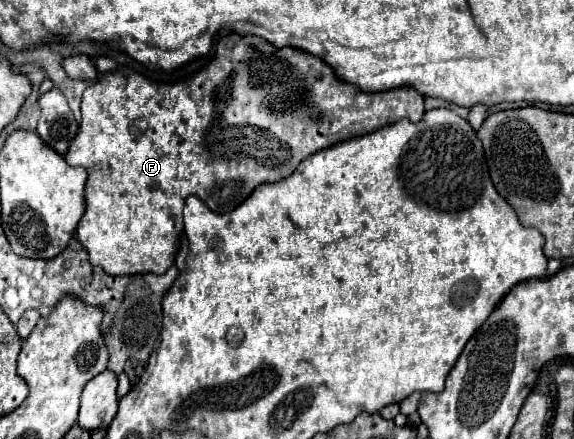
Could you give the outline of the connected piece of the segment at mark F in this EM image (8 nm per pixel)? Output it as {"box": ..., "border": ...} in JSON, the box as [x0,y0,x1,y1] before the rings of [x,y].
{"box":[65,33,425,275],"border":[[[229,33],[229,35],[223,35],[219,39],[219,43],[215,47],[215,57],[211,59],[211,63],[187,81],[151,83],[143,75],[139,75],[137,71],[133,71],[129,67],[113,71],[113,73],[105,73],[99,81],[95,81],[93,85],[89,85],[83,91],[81,113],[83,113],[83,117],[81,117],[79,133],[75,135],[75,139],[69,145],[69,151],[65,153],[65,161],[69,165],[81,165],[89,173],[89,179],[87,179],[87,211],[79,221],[77,239],[87,249],[91,263],[99,265],[109,275],[135,275],[135,273],[163,275],[173,265],[175,255],[179,251],[179,241],[181,241],[184,234],[183,208],[185,199],[189,195],[197,195],[203,203],[207,203],[207,207],[211,207],[217,213],[229,213],[239,203],[243,203],[255,191],[257,185],[275,183],[275,181],[281,181],[281,179],[289,177],[305,157],[309,157],[309,155],[313,155],[313,153],[317,153],[325,147],[331,147],[335,143],[341,143],[341,141],[371,133],[379,127],[391,125],[399,119],[419,121],[425,113],[425,107],[423,107],[423,95],[417,93],[415,89],[393,89],[393,91],[381,91],[381,93],[363,93],[355,85],[341,83],[335,77],[333,69],[327,63],[323,63],[319,57],[313,57],[305,51],[291,49],[291,47],[277,49],[261,37],[253,37],[253,35],[239,37],[235,33]]]}

